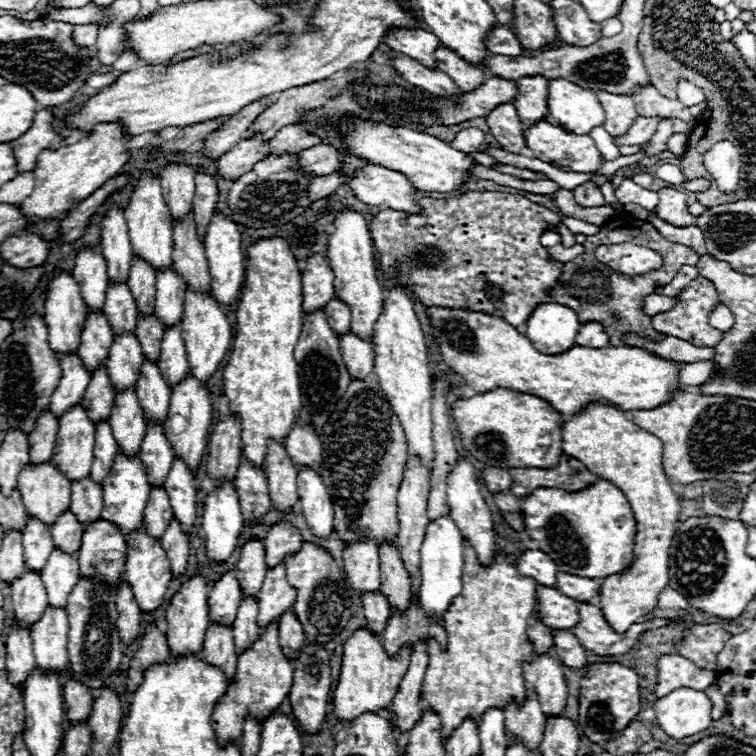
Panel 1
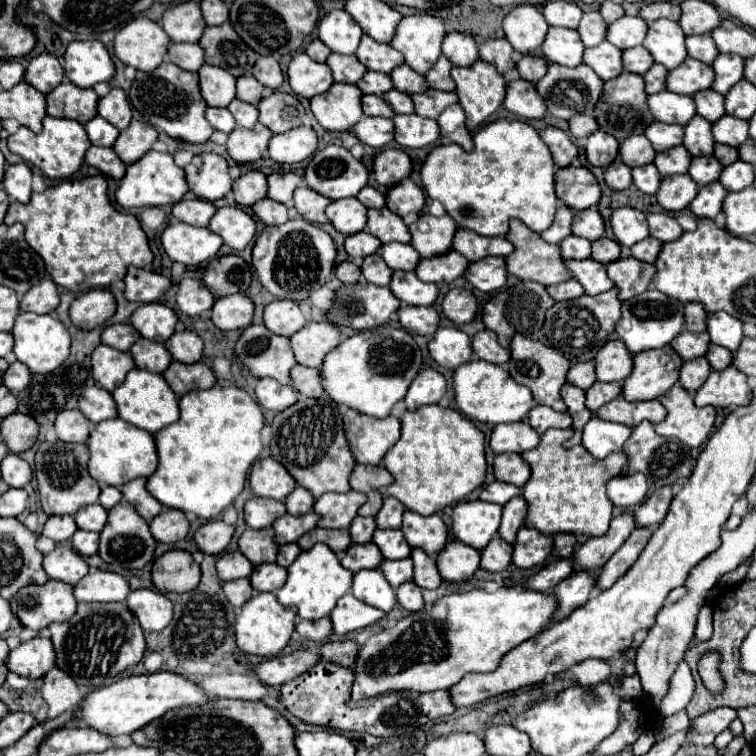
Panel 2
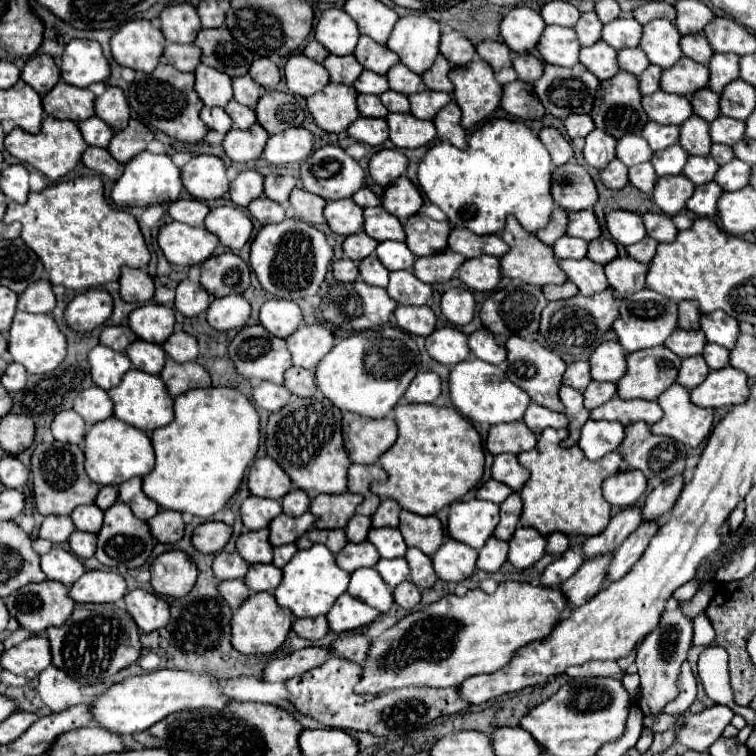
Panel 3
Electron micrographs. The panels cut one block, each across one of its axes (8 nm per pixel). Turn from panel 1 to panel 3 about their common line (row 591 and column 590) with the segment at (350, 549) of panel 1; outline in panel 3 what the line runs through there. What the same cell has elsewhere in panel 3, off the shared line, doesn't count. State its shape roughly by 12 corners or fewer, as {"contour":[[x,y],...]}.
{"contour":[[602,342],[590,356],[590,376],[616,383],[624,366],[618,342]]}

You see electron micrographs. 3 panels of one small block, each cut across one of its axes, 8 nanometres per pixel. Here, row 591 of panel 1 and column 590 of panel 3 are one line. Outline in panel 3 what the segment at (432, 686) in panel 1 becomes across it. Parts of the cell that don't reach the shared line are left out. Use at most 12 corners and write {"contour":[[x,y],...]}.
{"contour":[[568,430],[518,454],[530,470],[520,522],[542,536],[592,536],[610,520],[602,482],[618,452],[590,462]]}

